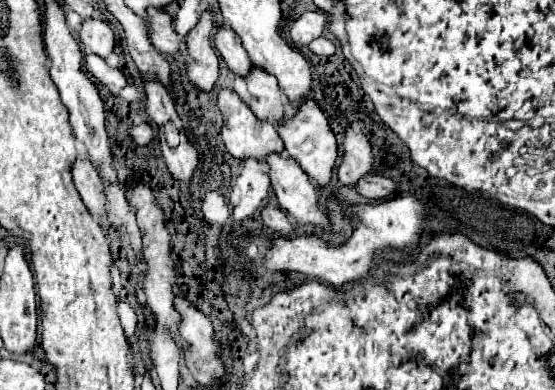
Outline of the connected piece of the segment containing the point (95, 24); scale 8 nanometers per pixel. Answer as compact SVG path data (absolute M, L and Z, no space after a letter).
M98 16L84 20L80 42L84 50L90 50L92 54L98 54L100 58L108 58L116 48L116 38L114 38L112 28Z

